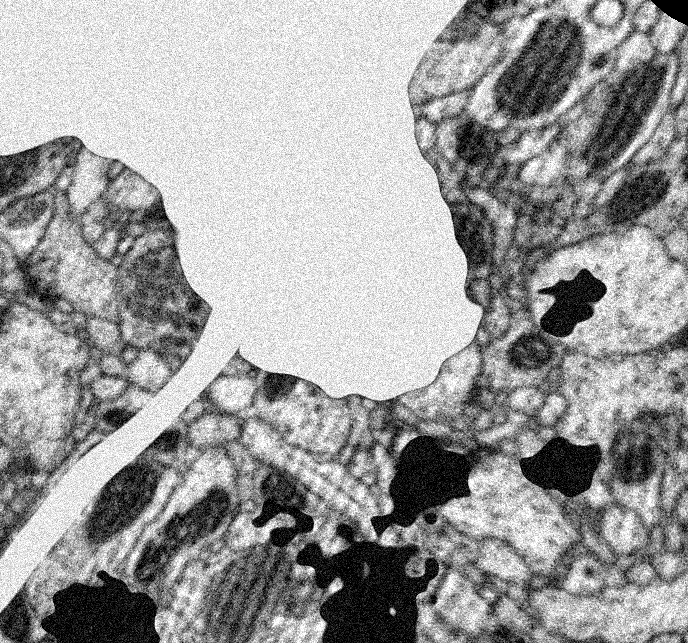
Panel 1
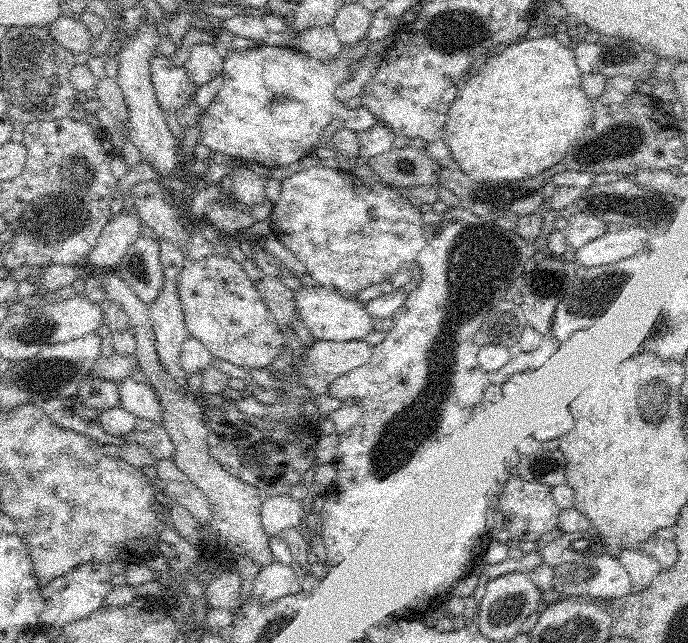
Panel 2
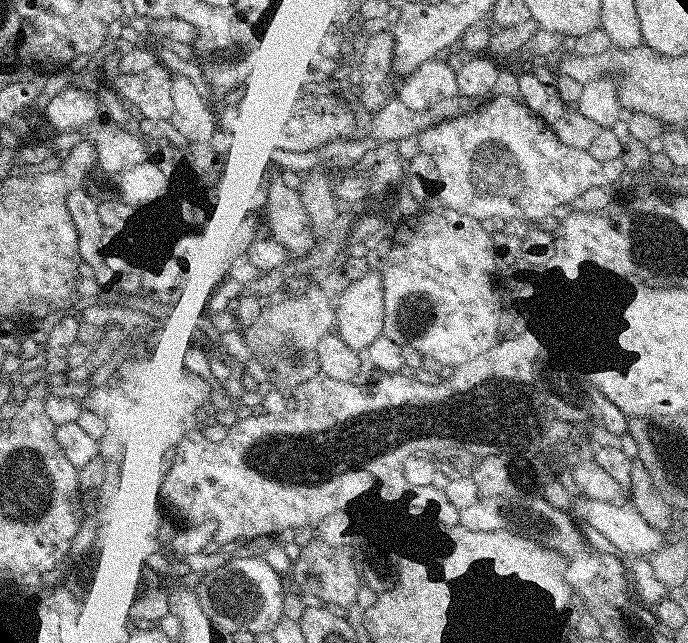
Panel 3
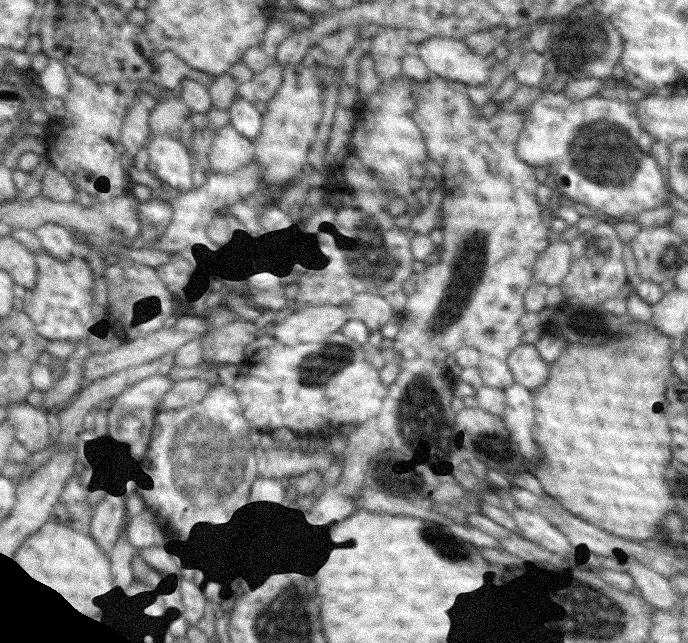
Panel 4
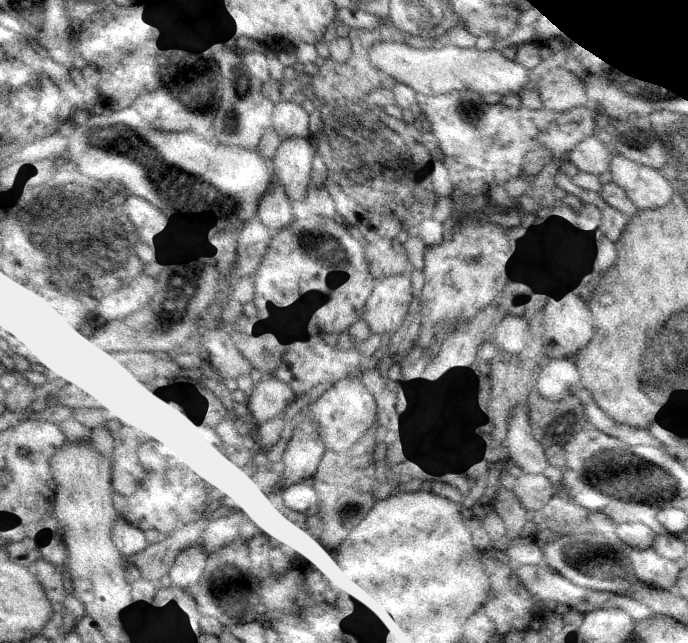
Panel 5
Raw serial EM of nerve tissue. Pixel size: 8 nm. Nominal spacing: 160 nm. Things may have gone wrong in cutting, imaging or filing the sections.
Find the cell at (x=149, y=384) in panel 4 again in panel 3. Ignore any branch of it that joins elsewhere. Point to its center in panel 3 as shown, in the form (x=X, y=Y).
(x=431, y=82)

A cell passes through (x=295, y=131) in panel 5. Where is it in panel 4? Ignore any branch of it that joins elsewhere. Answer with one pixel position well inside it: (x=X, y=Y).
(x=230, y=148)

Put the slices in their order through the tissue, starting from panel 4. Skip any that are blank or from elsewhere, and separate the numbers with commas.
4, 3, 2, 1, 5

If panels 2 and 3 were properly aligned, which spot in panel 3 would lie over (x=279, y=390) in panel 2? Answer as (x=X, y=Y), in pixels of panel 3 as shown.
(x=270, y=337)

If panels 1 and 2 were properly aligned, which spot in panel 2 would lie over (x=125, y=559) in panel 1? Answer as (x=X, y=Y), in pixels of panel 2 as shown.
(x=0, y=345)

